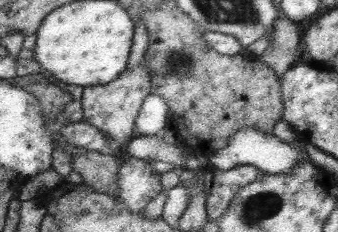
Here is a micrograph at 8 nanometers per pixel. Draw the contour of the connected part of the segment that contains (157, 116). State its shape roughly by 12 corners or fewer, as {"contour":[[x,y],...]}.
{"contour":[[154,93],[137,113],[135,133],[156,134],[169,111]]}

